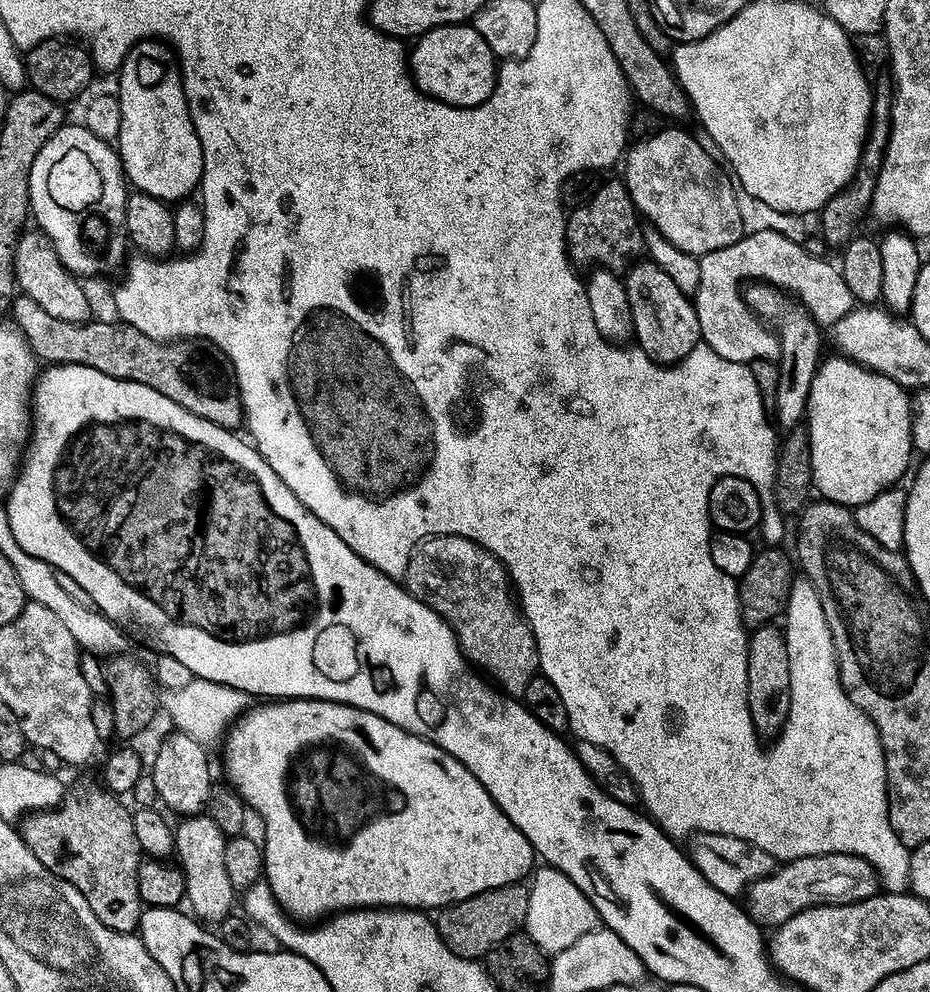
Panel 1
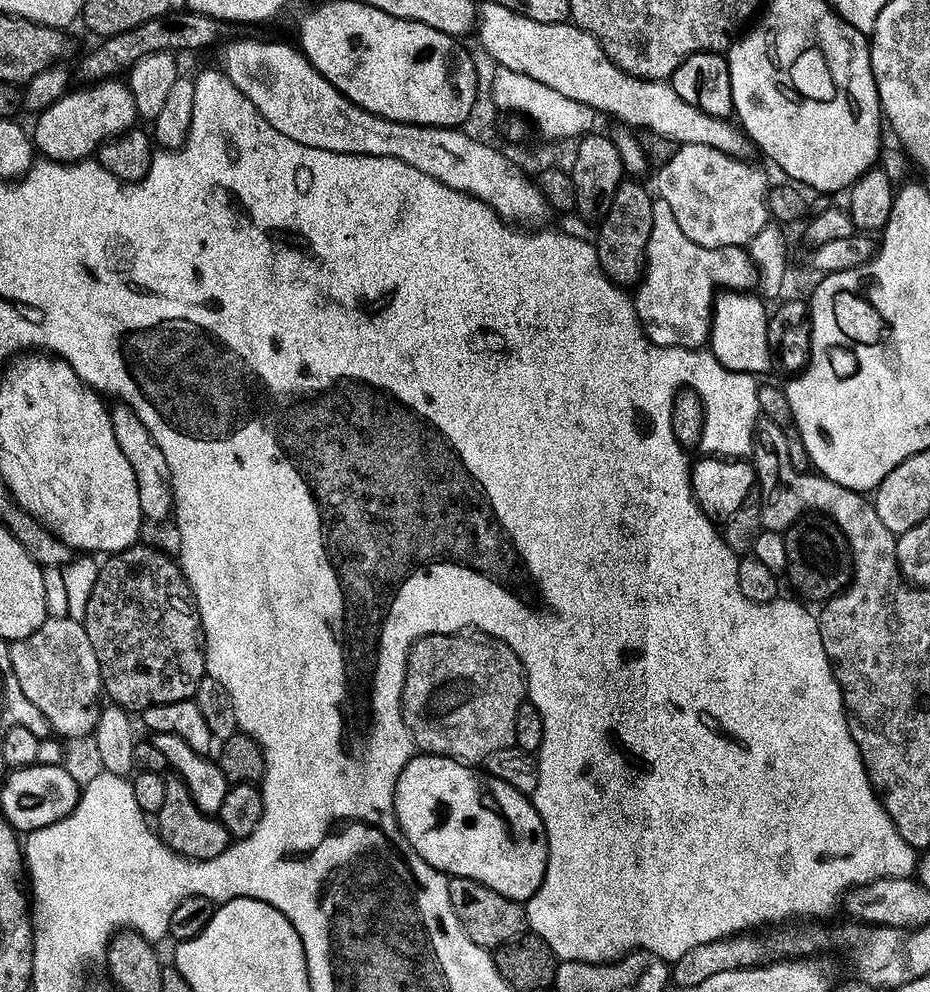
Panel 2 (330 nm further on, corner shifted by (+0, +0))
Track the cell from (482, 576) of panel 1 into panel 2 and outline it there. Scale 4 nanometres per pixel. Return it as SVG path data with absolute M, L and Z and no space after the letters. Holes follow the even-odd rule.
M483 634L422 636L408 651L400 713L421 753L483 762L494 750L513 747L514 713L525 700L522 662L499 639Z

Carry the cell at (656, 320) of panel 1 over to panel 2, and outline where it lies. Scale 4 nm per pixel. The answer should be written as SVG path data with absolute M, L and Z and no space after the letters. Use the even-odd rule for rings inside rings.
M625 178L620 181L614 194L614 202L610 202L610 210L604 215L604 219L599 221L600 233L594 237L601 270L611 278L612 283L621 286L635 285L644 274L644 251L650 238L654 196L640 183L641 181L636 178Z

